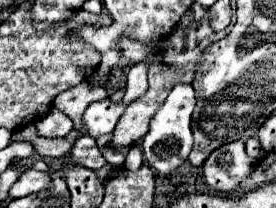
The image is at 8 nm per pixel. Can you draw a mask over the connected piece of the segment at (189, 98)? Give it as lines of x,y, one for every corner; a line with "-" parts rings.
176,84
176,88
170,92
162,108
156,112
156,116
150,122
150,130
142,138
142,152
148,164
158,174
170,174
174,172
190,154
192,150
192,112
196,106
196,92
192,84

